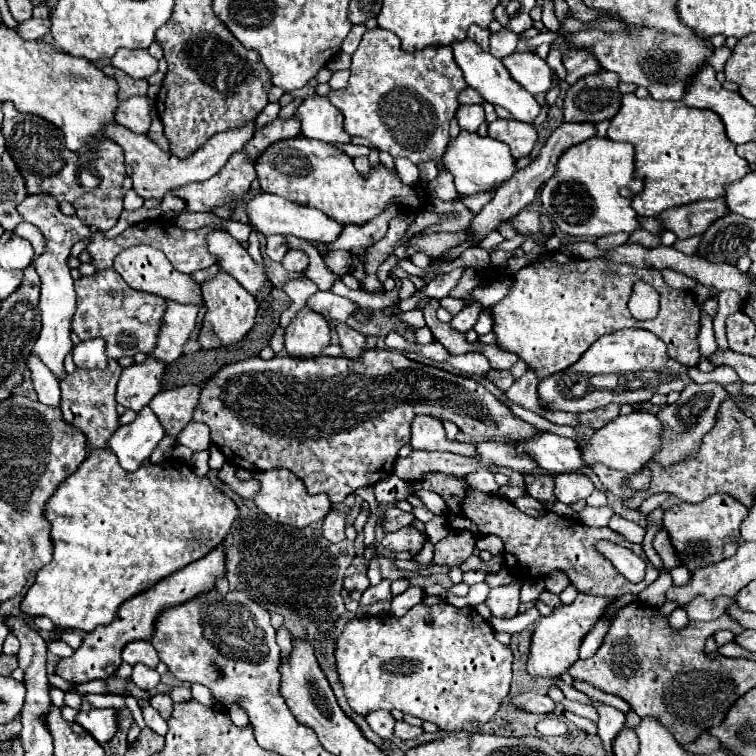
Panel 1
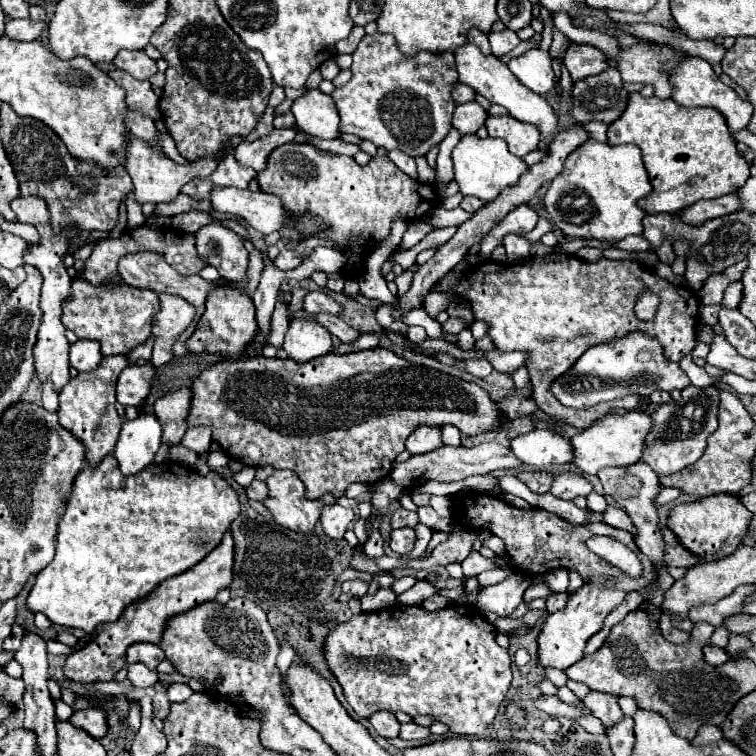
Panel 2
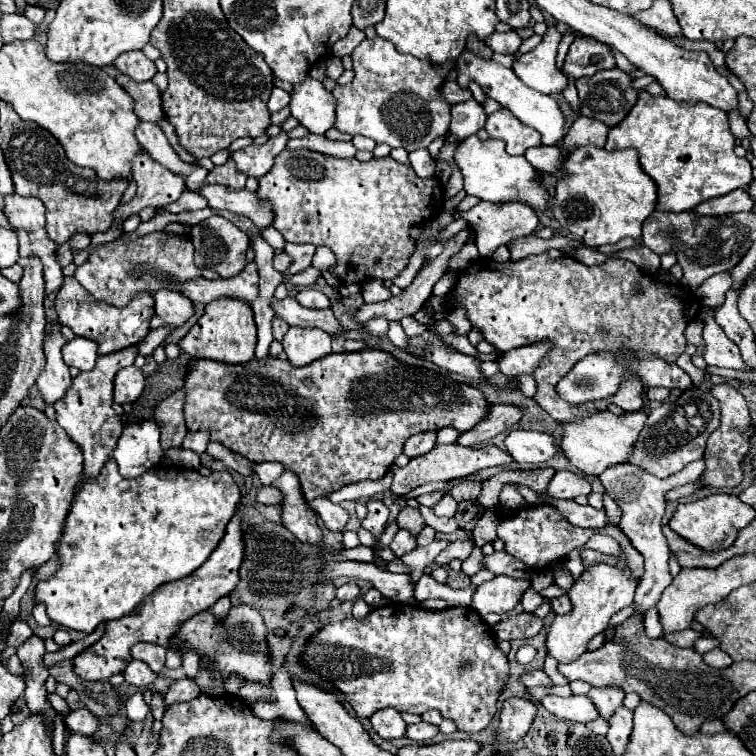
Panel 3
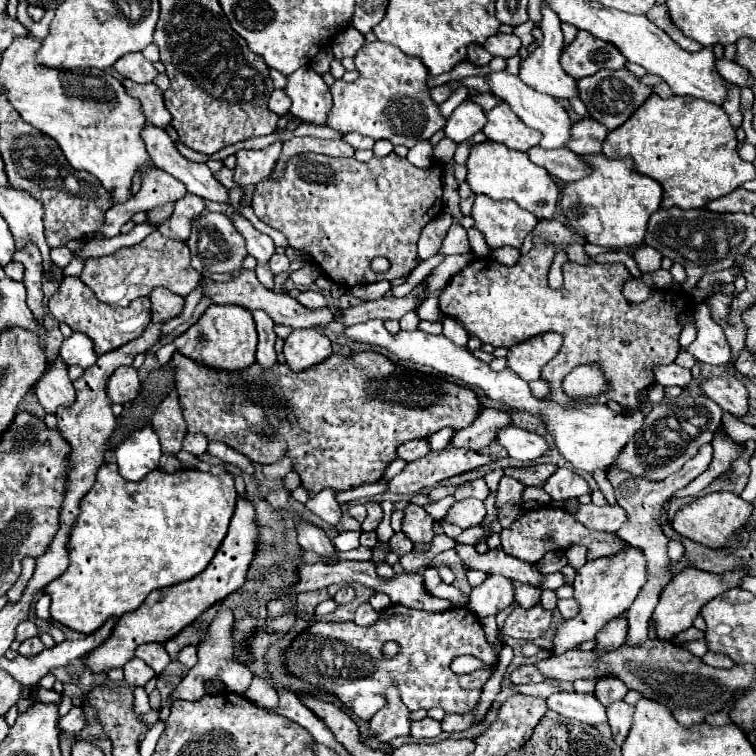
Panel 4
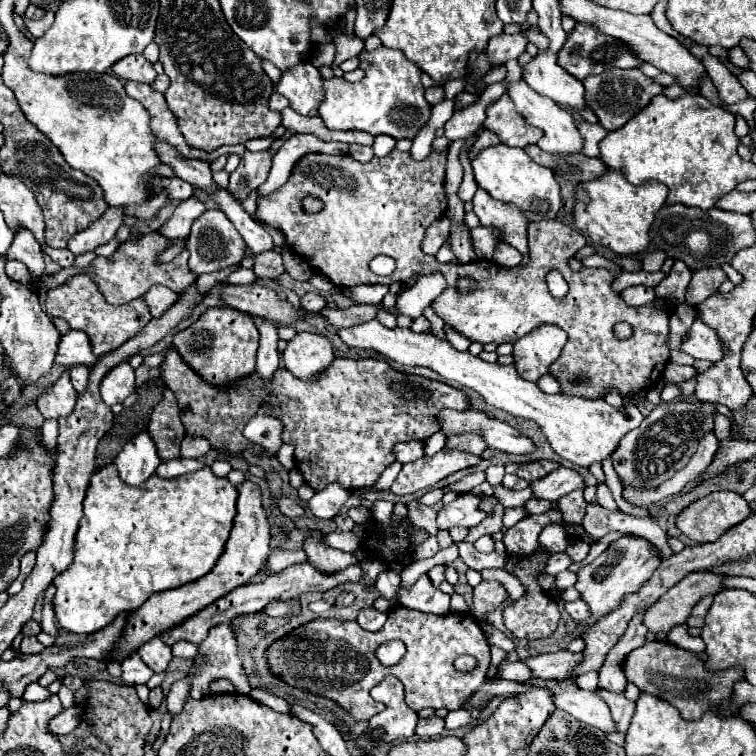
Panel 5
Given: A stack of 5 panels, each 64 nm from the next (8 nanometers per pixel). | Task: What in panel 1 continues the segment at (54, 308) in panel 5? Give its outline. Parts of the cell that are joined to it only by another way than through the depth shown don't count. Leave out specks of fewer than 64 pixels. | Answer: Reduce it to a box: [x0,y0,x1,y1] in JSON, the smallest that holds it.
[72,268,166,360]

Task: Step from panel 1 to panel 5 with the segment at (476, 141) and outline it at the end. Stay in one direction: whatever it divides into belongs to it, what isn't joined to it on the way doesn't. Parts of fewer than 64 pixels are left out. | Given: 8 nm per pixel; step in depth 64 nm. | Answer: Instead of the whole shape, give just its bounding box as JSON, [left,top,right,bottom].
[472,144,560,220]

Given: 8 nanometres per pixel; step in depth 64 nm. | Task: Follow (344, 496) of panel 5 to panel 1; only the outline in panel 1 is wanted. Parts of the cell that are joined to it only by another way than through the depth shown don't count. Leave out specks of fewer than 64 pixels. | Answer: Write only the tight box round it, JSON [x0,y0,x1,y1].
[322,512,346,542]

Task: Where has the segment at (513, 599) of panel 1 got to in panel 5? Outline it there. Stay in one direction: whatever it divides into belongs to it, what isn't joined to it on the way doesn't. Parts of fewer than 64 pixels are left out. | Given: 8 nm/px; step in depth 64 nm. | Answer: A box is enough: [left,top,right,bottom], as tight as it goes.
[470,580,508,620]

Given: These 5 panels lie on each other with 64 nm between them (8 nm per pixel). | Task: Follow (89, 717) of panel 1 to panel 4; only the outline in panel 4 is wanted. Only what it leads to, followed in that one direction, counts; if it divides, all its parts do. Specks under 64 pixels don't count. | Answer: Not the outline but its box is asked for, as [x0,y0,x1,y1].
[58,706,86,734]

